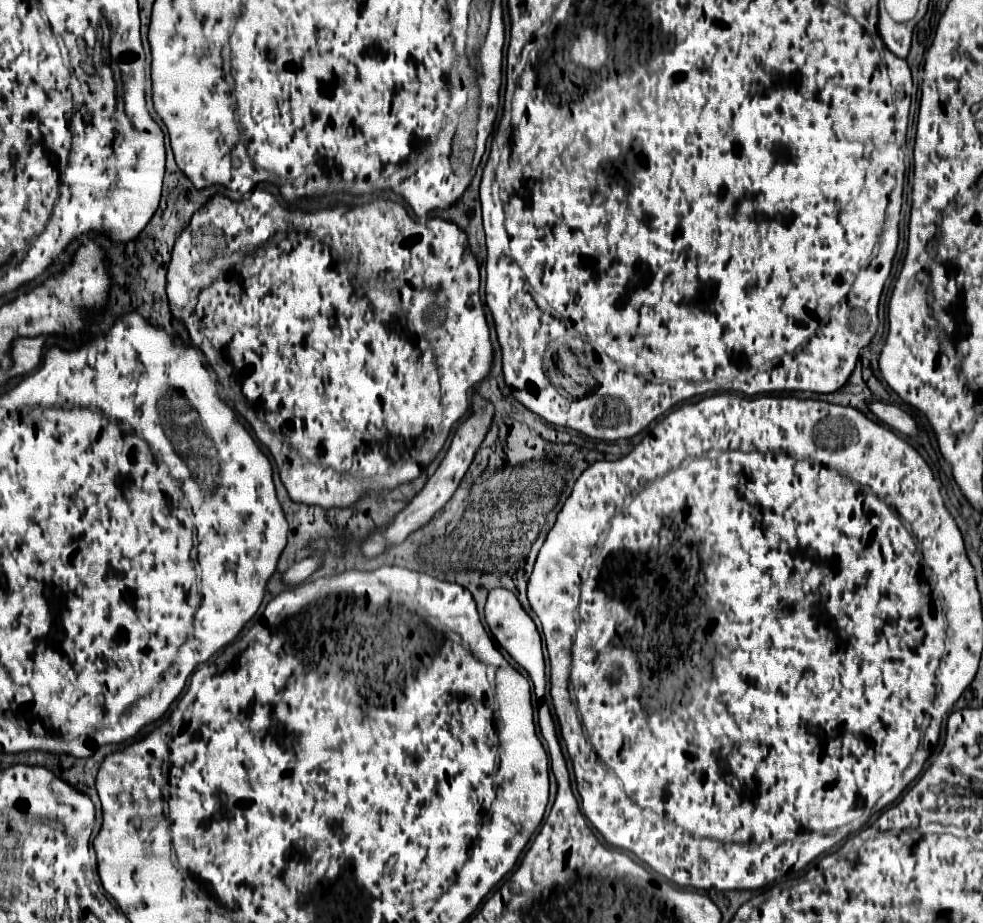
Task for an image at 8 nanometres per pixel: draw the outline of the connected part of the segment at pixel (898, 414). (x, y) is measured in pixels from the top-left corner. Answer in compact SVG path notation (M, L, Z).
M869 400L867 402L867 408L869 412L873 412L883 424L887 424L889 428L893 430L899 430L903 434L909 434L909 436L915 436L917 434L917 424L915 420L903 412L901 408L893 406L893 404L883 404L879 400Z

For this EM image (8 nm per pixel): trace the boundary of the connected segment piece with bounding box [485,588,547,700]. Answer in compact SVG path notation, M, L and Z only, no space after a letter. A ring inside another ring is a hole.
M505 588L491 590L487 596L487 604L485 604L485 620L487 620L489 630L495 636L495 640L511 654L511 658L521 668L525 668L529 672L529 678L533 680L533 686L535 686L535 695L538 700L543 700L547 680L545 680L545 660L543 660L543 652L541 652L541 638L539 638L539 632L537 632L533 620L529 618L529 614L521 608L517 596Z

